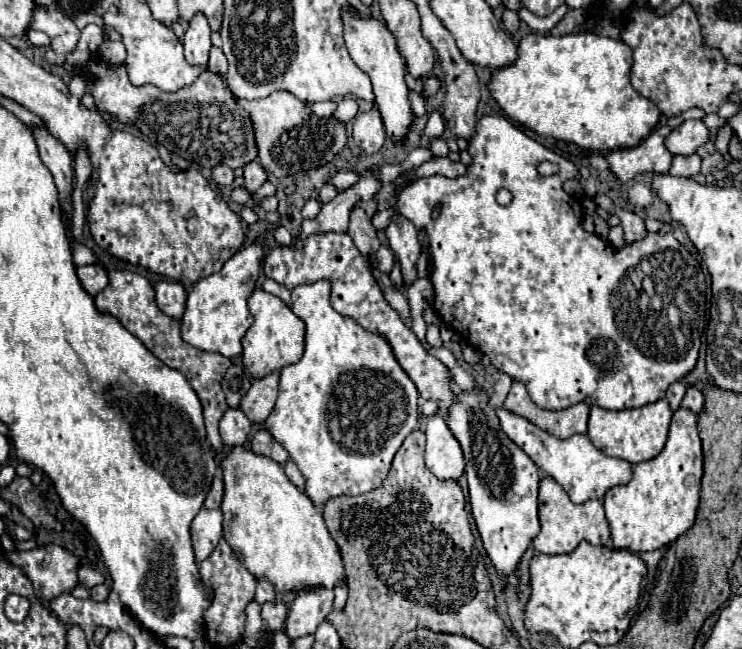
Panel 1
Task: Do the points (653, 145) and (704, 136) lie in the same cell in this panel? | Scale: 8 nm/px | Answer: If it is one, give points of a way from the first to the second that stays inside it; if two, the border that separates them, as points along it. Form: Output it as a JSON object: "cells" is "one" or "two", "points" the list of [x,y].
{"cells":"two","points":[[674,156],[665,147],[664,142],[667,135],[676,126],[683,123],[683,121],[702,119]]}

